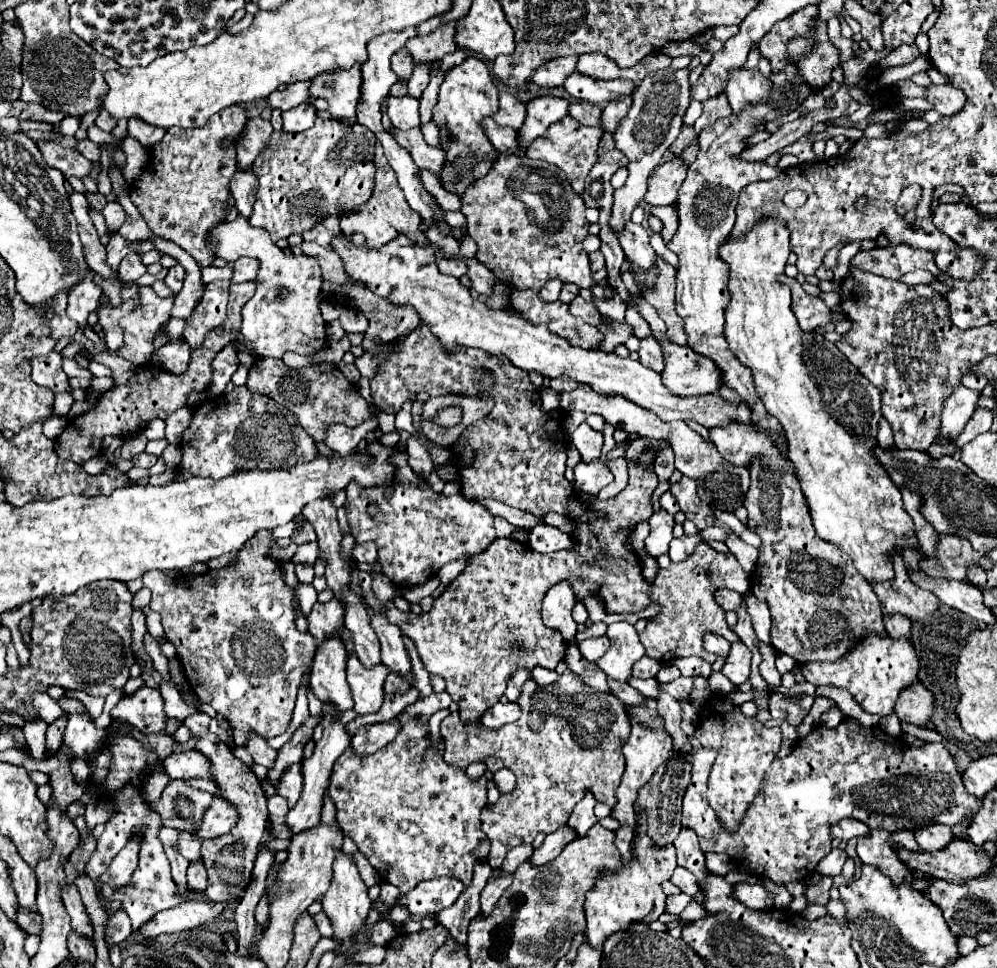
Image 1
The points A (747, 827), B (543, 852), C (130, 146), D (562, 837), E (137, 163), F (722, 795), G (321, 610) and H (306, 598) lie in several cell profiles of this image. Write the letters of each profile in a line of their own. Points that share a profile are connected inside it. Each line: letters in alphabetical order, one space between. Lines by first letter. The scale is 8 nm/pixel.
A
B D
C E
F
G
H

